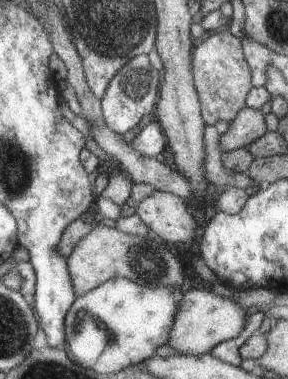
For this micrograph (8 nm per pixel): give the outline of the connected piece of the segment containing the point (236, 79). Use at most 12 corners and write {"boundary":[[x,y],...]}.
{"boundary":[[226,27],[191,64],[203,122],[231,123],[246,107],[251,72]]}

